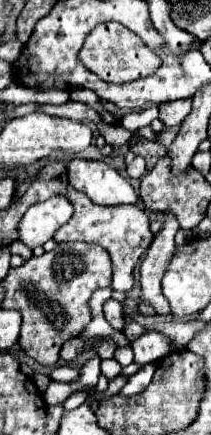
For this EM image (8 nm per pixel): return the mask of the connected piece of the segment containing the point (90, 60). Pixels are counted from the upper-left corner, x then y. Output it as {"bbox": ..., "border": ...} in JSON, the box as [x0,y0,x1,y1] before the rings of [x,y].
{"bbox":[78,22,162,84],"border":[[[104,22],[96,26],[88,34],[78,58],[90,72],[94,72],[104,82],[112,82],[112,84],[124,84],[138,78],[146,78],[154,74],[162,62],[160,56],[140,40],[140,36],[136,36],[132,30],[124,28],[118,22]]]}

